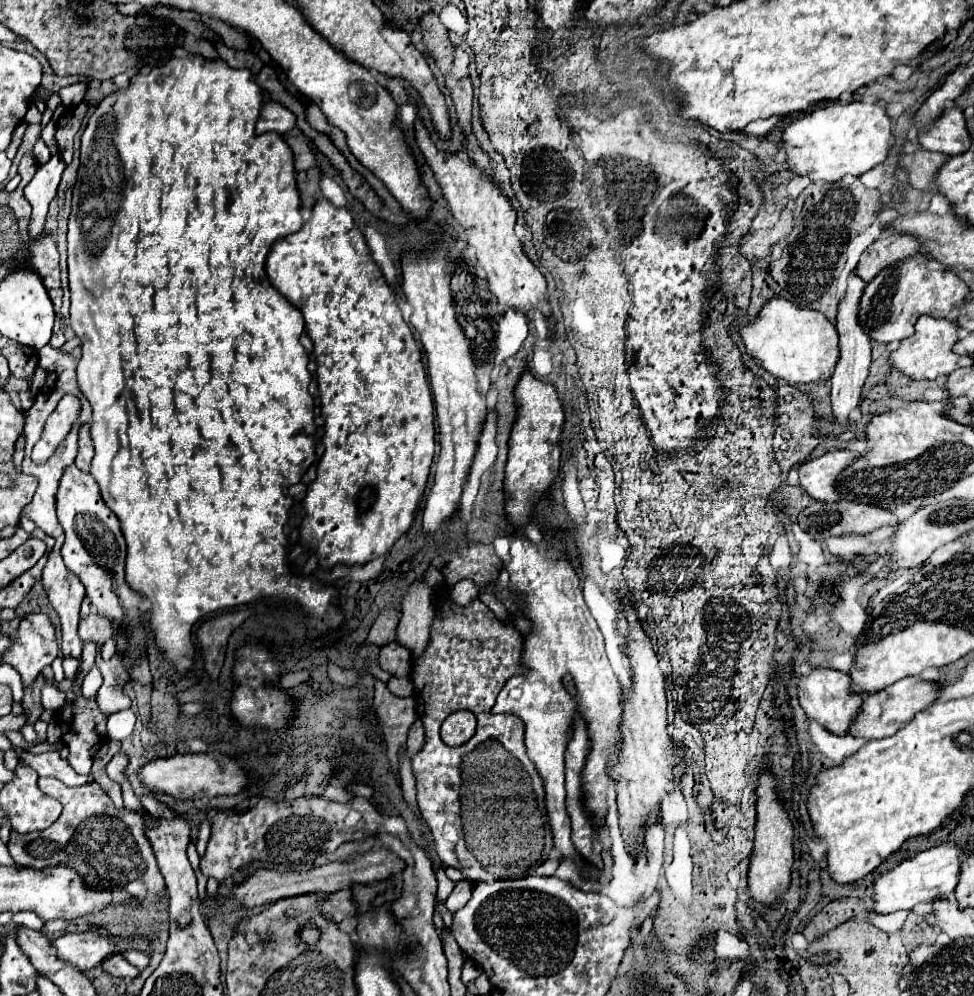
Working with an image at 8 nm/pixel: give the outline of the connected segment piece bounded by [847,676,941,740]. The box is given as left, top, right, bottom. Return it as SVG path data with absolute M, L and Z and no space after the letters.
M909 676L905 680L899 680L899 682L895 682L893 686L887 686L881 692L869 694L863 700L859 712L851 720L851 726L849 726L847 734L853 736L853 738L865 738L865 740L881 740L881 738L887 738L891 734L895 734L903 724L907 724L917 712L921 712L929 704L933 704L939 694L941 694L941 690L933 682L923 682L923 680L917 680L915 676Z

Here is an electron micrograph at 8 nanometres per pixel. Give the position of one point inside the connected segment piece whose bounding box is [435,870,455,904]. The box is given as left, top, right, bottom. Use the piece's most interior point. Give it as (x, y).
(445, 885)

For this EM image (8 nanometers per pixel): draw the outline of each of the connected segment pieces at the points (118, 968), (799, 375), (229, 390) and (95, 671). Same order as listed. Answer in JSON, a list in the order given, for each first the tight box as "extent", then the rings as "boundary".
[{"extent":[101,954,141,978],"boundary":[[[115,954],[115,958],[107,958],[107,962],[103,962],[101,964],[109,974],[113,974],[113,976],[117,976],[117,978],[137,978],[139,974],[141,974],[141,970],[139,968],[135,968],[135,966],[131,966],[123,956],[117,956]]]},{"extent":[739,298,839,384],"boundary":[[[771,298],[755,316],[753,322],[739,328],[739,336],[747,354],[759,362],[775,378],[791,384],[807,384],[831,378],[835,358],[839,358],[837,330],[819,312],[797,308],[783,298]]]},{"extent":[67,56,345,676],"boundary":[[[195,56],[195,60],[173,58],[167,64],[153,68],[147,76],[143,76],[143,74],[133,76],[129,88],[117,90],[111,96],[107,96],[97,106],[93,116],[89,118],[89,124],[87,124],[87,128],[83,132],[83,138],[81,138],[81,166],[79,166],[77,184],[73,188],[73,210],[71,210],[71,216],[69,216],[69,232],[67,232],[67,240],[69,240],[69,260],[67,262],[69,262],[69,288],[71,288],[71,318],[69,318],[69,322],[71,322],[71,328],[75,330],[75,334],[79,336],[81,348],[83,348],[83,356],[81,356],[81,360],[77,364],[77,386],[79,386],[81,394],[89,400],[89,404],[93,408],[91,440],[93,440],[93,446],[95,446],[95,456],[93,456],[93,462],[91,462],[91,476],[99,484],[101,496],[103,496],[107,508],[119,518],[121,532],[123,532],[123,538],[127,542],[125,582],[133,590],[141,592],[145,598],[151,600],[149,626],[151,626],[151,632],[153,632],[155,646],[163,652],[165,660],[171,662],[181,676],[185,676],[193,668],[193,662],[195,662],[195,644],[193,644],[193,636],[191,636],[193,634],[193,626],[197,622],[201,622],[203,618],[207,618],[207,616],[211,616],[215,612],[221,612],[225,608],[251,604],[251,602],[257,602],[257,600],[263,600],[263,598],[287,598],[287,600],[293,600],[293,602],[301,604],[301,608],[305,610],[305,614],[309,618],[307,628],[313,630],[313,638],[331,634],[345,620],[343,612],[337,608],[337,594],[335,594],[335,590],[331,586],[315,584],[313,576],[293,574],[291,568],[289,568],[289,562],[287,562],[287,544],[289,544],[289,540],[287,540],[287,534],[285,534],[285,526],[289,522],[289,510],[293,508],[293,498],[287,492],[289,492],[289,486],[301,482],[303,474],[307,472],[307,468],[315,460],[315,438],[313,436],[315,436],[317,428],[315,428],[315,402],[313,402],[313,396],[307,390],[309,382],[311,382],[311,374],[307,370],[309,354],[305,352],[305,348],[299,342],[299,336],[301,336],[301,332],[305,328],[305,322],[303,322],[301,312],[271,286],[271,282],[267,280],[267,272],[265,272],[265,258],[269,254],[271,244],[277,238],[293,234],[293,232],[297,232],[303,226],[303,220],[301,220],[301,214],[299,214],[301,198],[299,198],[297,184],[295,184],[293,154],[291,154],[289,146],[283,142],[283,138],[279,134],[275,134],[275,132],[267,132],[263,136],[255,136],[253,130],[255,130],[255,122],[257,122],[257,116],[259,116],[259,110],[261,110],[261,92],[259,92],[257,84],[251,82],[249,70],[245,70],[245,68],[243,70],[229,68],[223,60],[213,60],[211,62],[211,60],[205,60],[203,56]]]},{"extent":[83,664,103,696],"boundary":[[[93,664],[93,668],[87,672],[85,680],[83,680],[83,686],[85,686],[85,694],[91,696],[99,690],[99,686],[103,684],[103,676],[101,676],[101,670],[97,668],[97,664]]]}]

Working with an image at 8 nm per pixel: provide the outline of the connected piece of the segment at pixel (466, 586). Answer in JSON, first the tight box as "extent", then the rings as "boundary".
{"extent":[449,580,479,606],"boundary":[[[459,580],[457,584],[449,586],[449,592],[451,592],[451,598],[461,606],[467,606],[473,598],[479,596],[479,590],[475,588],[473,580]]]}

